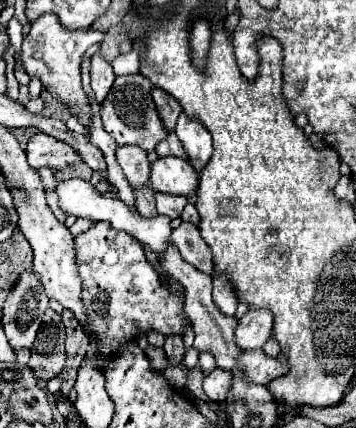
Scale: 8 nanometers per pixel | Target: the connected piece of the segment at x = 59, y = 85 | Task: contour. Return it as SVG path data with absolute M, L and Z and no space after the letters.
M40 16L36 22L32 22L30 34L24 38L22 48L18 52L18 62L16 66L22 66L28 76L38 78L42 82L42 88L50 92L54 98L58 98L62 104L66 104L68 112L78 118L78 122L86 128L92 124L92 108L90 108L90 98L82 90L80 82L80 62L82 54L96 42L102 42L106 32L94 30L94 28L84 28L78 32L66 32L62 24L58 24L56 16Z

